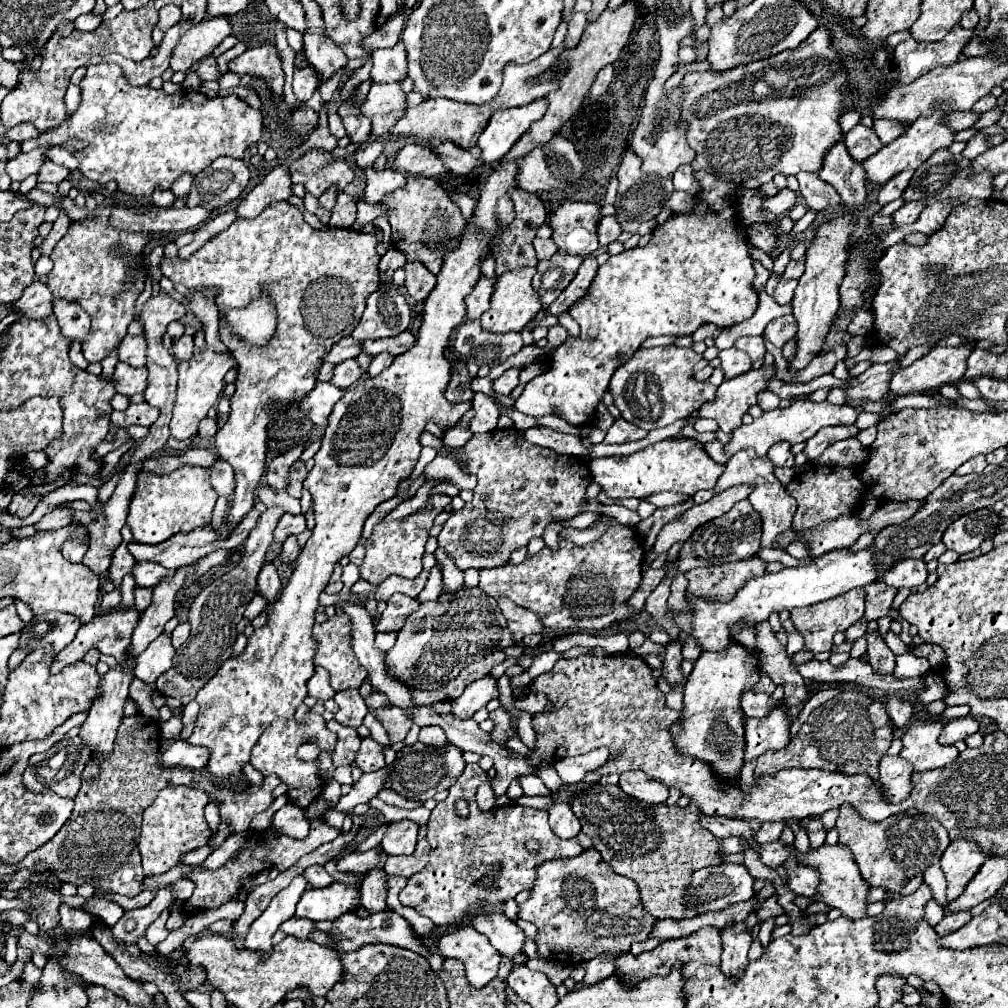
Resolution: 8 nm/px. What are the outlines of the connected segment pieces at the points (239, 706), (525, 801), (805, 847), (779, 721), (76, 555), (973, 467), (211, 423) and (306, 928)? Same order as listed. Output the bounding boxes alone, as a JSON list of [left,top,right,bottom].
[[186,3,636,783],[516,795,554,809],[791,824,811,853],[744,705,790,761],[62,539,88,563],[956,457,988,475],[198,417,218,439],[279,919,314,939]]

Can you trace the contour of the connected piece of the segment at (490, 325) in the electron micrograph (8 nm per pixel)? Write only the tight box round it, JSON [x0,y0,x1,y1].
[480,267,542,333]

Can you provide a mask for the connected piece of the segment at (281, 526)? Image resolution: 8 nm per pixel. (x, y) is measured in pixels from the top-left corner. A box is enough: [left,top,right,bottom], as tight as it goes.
[274,513,306,543]

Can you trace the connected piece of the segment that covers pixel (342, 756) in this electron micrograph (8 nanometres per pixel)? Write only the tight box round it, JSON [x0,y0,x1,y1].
[328,719,360,765]

